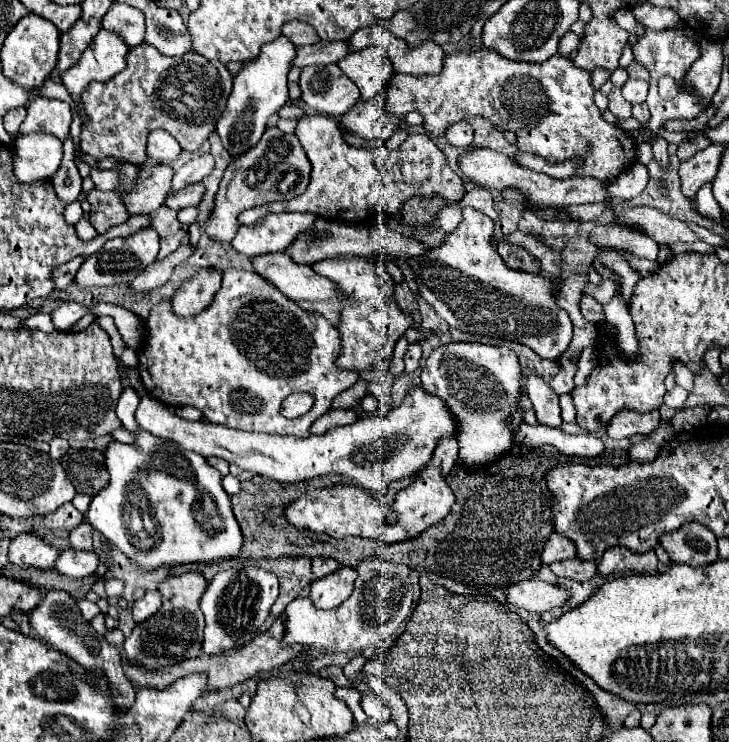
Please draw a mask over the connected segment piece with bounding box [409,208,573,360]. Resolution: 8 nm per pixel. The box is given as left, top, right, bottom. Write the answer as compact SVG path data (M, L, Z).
M463 208L463 222L451 232L443 246L425 252L423 256L409 262L419 294L435 308L435 312L451 326L469 334L495 336L511 342L519 342L535 350L541 358L559 360L559 356L567 350L573 336L573 322L565 310L561 310L555 302L555 294L559 288L559 278L541 278L537 274L519 272L507 268L499 258L497 250L491 244L493 236L493 220L475 208Z

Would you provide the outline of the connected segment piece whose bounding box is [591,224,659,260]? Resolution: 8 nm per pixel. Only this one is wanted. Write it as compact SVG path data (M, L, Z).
M619 224L595 228L591 240L599 248L615 248L617 252L631 250L639 258L647 258L647 260L657 260L657 254L659 254L659 244L653 238L647 238L641 232L635 232Z

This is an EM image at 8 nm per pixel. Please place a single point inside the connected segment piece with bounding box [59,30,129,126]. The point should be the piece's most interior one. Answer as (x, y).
(105, 57)

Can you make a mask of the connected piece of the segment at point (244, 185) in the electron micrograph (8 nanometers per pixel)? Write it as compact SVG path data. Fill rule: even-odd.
M267 128L257 146L253 146L243 156L237 156L237 160L233 160L227 166L219 192L215 196L213 214L207 222L207 234L221 242L233 240L233 236L239 230L237 214L241 210L253 208L259 204L285 200L285 198L291 200L291 198L299 196L309 184L309 172L311 172L311 164L309 164L309 158L305 156L305 150L303 150L301 142L297 140L297 136L283 134L283 132L279 132L279 128ZM285 178L287 178L287 192L281 188Z

